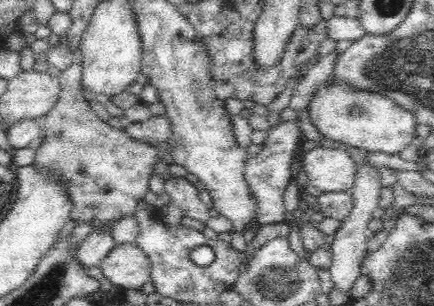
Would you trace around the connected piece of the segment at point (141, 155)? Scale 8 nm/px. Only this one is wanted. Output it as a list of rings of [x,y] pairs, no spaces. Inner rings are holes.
[[[77,60],[60,73],[60,94],[55,107],[40,121],[41,132],[45,137],[36,149],[33,164],[52,171],[53,175],[60,175],[69,186],[69,196],[73,202],[71,219],[79,222],[90,222],[92,219],[102,222],[120,220],[132,215],[139,202],[151,191],[149,180],[155,174],[157,163],[163,161],[163,152],[156,146],[131,139],[126,131],[113,128],[100,120],[83,96],[81,75],[81,63]]]

